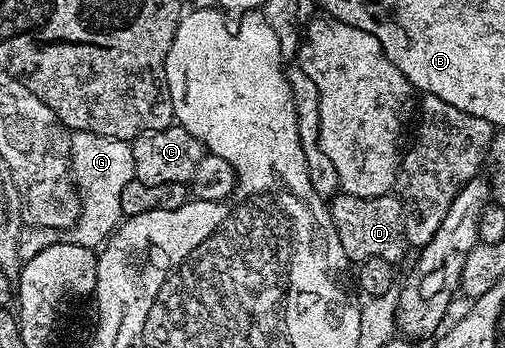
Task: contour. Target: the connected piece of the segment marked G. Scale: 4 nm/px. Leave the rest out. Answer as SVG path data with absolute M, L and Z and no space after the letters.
M76 132L71 135L70 150L71 175L81 198L81 212L77 222L67 231L66 240L69 244L97 249L109 239L123 217L121 193L128 182L134 180L135 174L131 143L91 132Z

